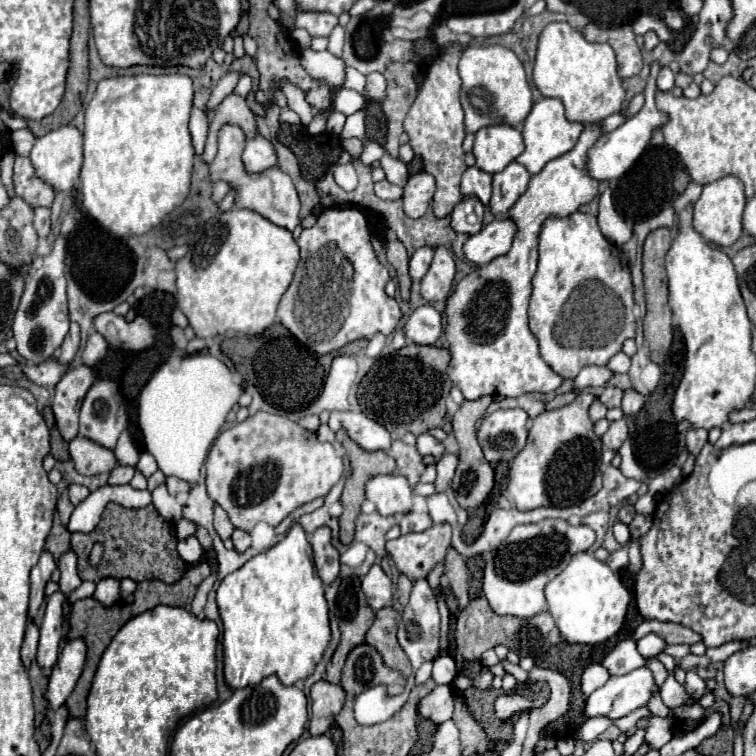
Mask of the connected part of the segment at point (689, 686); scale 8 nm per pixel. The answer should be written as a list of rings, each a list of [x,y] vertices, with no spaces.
[[[686,670],[684,690],[686,690],[686,694],[688,694],[690,698],[694,698],[694,700],[700,700],[700,698],[702,698],[702,694],[704,694],[704,692],[708,692],[708,690],[706,690],[706,686],[704,686],[704,680],[702,680],[694,670]]]

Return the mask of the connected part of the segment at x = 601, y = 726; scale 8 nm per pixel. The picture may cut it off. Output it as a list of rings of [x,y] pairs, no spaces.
[[[606,717],[588,718],[586,722],[576,731],[573,737],[589,742],[595,740],[602,731],[611,724]]]

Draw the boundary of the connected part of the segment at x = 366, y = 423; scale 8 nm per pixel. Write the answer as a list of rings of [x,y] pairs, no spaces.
[[[330,412],[330,428],[334,432],[344,428],[350,438],[368,452],[388,452],[392,446],[390,432],[382,424],[370,420],[364,412]]]

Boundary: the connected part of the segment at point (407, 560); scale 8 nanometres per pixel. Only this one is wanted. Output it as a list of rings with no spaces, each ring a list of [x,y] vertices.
[[[432,526],[420,534],[410,532],[396,540],[386,542],[386,550],[392,556],[396,568],[412,582],[428,578],[438,562],[444,560],[450,548],[450,530]]]

